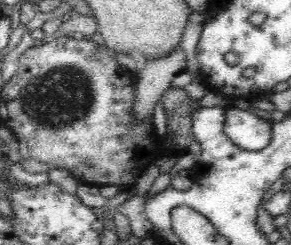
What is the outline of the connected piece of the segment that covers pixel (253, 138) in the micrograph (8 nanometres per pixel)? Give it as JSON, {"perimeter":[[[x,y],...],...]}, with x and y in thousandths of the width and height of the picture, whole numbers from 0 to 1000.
{"perimeter":[[[804,437],[777,457],[777,551],[835,612],[897,612],[931,563],[931,494]]]}

